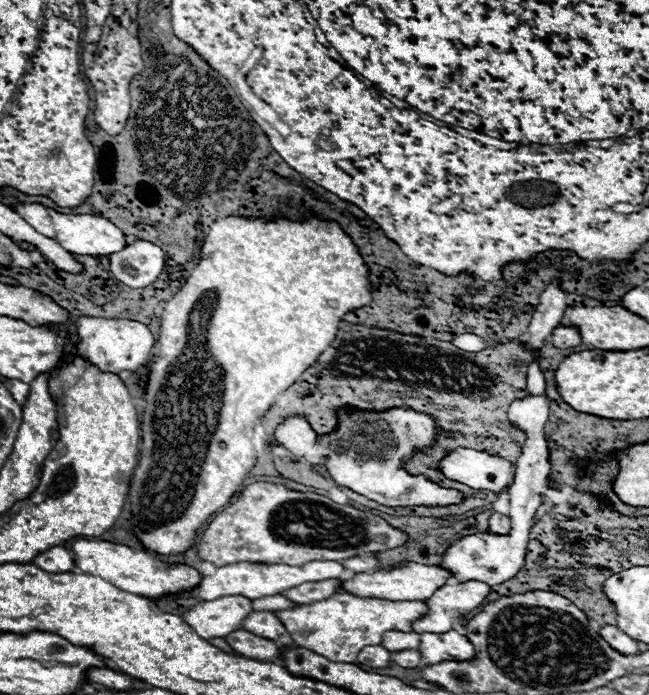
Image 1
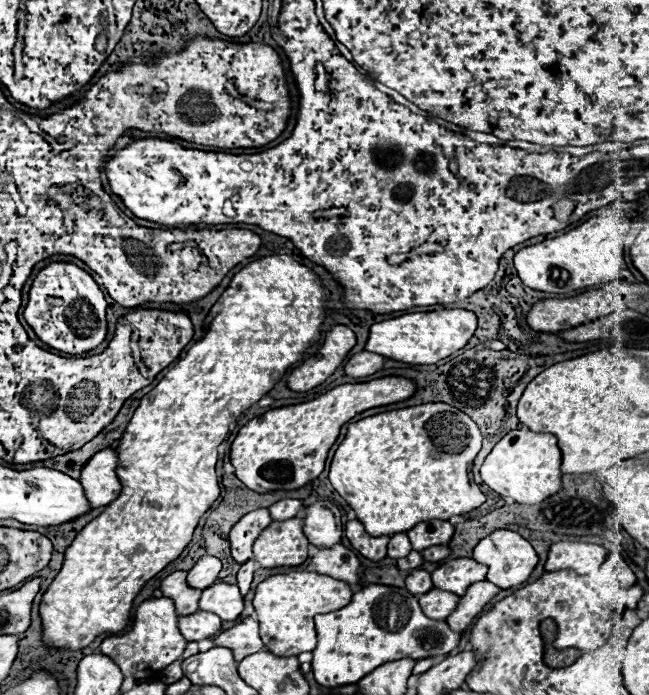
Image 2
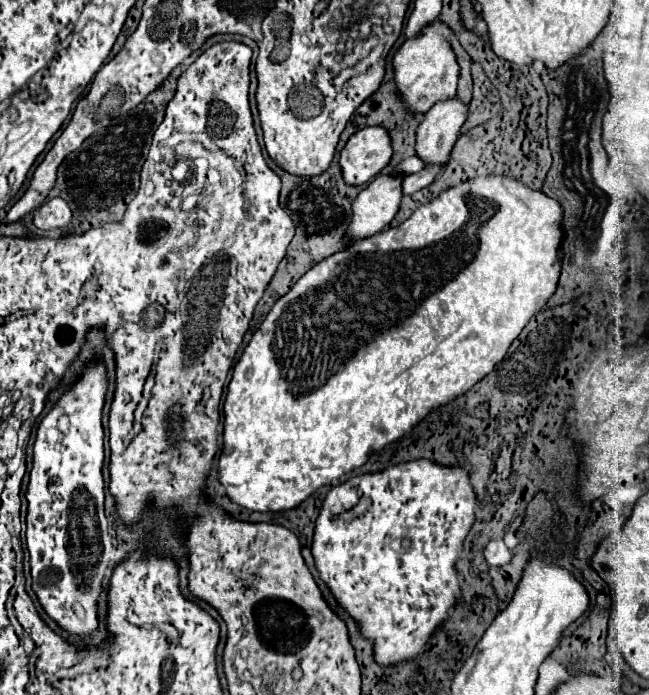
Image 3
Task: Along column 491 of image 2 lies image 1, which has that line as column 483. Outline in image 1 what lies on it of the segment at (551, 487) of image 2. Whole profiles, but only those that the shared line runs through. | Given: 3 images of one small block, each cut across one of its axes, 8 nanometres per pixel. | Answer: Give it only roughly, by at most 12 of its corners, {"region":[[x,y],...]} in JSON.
{"region":[[466,448],[438,468],[450,480],[494,492],[508,490],[508,460]]}

